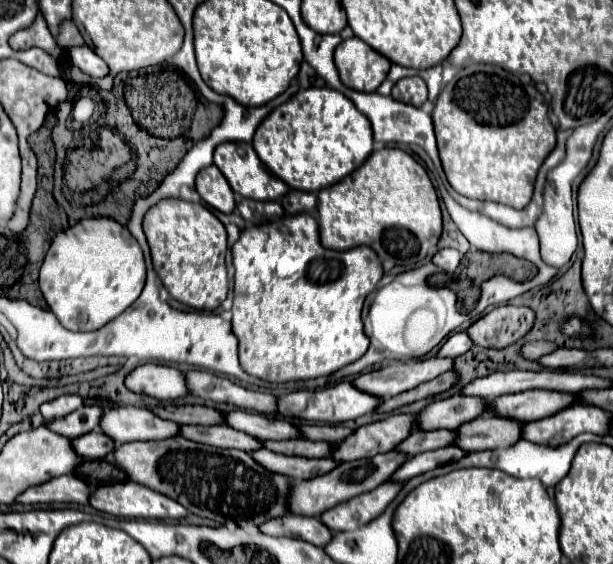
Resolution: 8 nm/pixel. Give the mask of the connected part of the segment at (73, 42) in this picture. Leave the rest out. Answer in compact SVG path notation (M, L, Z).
M64 22L62 34L58 34L58 46L62 50L66 50L68 46L80 46L80 44L84 44L84 40L82 40L80 32L76 30L76 26L72 22Z

